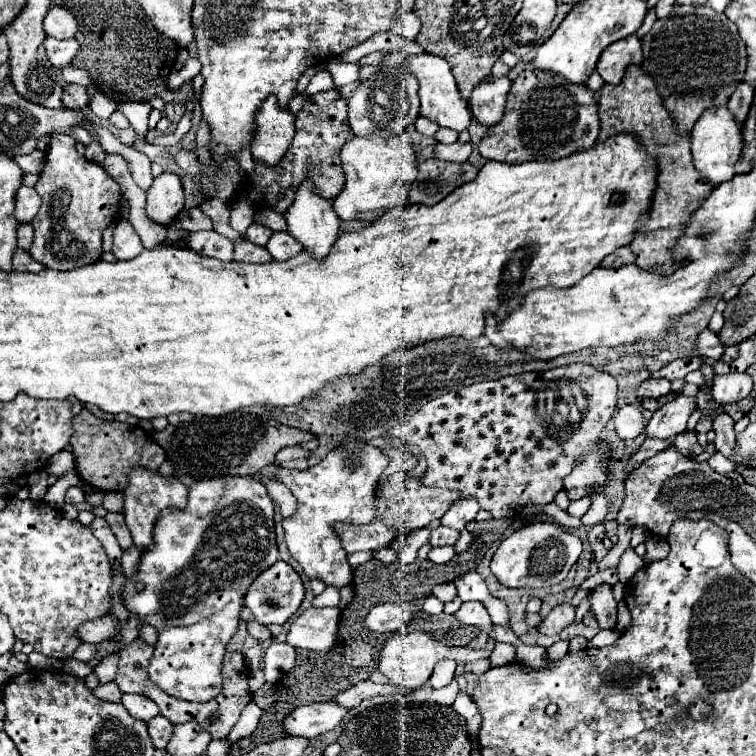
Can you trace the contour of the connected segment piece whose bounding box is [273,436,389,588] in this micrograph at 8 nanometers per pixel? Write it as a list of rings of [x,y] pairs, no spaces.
[[[345,438],[319,464],[307,470],[289,470],[275,466],[275,478],[283,482],[297,498],[297,512],[283,520],[289,554],[301,564],[309,578],[321,578],[325,584],[348,586],[353,570],[347,552],[341,546],[335,526],[339,522],[369,524],[377,518],[375,488],[381,472],[389,466],[389,456],[361,438]]]

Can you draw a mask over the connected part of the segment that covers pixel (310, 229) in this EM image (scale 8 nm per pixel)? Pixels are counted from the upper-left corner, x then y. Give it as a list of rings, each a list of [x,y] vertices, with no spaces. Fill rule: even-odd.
[[[305,176],[303,184],[297,188],[295,192],[295,200],[293,204],[289,206],[289,210],[285,212],[285,218],[287,218],[287,230],[293,238],[297,238],[309,252],[313,252],[313,256],[317,258],[325,258],[325,254],[329,254],[333,242],[337,240],[339,236],[339,226],[341,226],[341,220],[339,216],[335,214],[333,206],[331,206],[331,200],[315,194],[315,184],[309,176]]]

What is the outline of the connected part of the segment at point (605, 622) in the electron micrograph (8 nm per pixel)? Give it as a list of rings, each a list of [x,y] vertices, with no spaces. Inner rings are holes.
[[[599,584],[589,592],[591,610],[599,622],[599,628],[615,628],[617,622],[617,602],[613,598],[609,584]]]

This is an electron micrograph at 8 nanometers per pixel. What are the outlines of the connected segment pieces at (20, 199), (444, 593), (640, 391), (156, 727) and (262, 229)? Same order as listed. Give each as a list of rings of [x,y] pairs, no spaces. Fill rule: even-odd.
[[[23,186],[17,192],[17,200],[15,200],[15,218],[19,224],[29,224],[33,222],[33,218],[37,216],[41,206],[41,198],[35,192],[35,188]]]
[[[453,582],[441,584],[437,588],[433,588],[433,596],[437,596],[441,602],[451,602],[457,596],[457,588]]]
[[[647,378],[645,382],[641,382],[641,386],[637,388],[637,398],[659,398],[671,392],[671,382],[665,378]]]
[[[155,716],[153,720],[147,722],[149,726],[149,736],[153,740],[153,746],[157,750],[165,750],[169,738],[173,736],[173,724],[165,716]]]
[[[253,222],[253,224],[247,228],[247,234],[245,234],[245,236],[247,236],[247,238],[253,242],[253,244],[265,246],[265,244],[269,242],[271,234],[273,234],[273,230],[271,230],[271,228],[267,228],[267,226],[263,226],[263,224]]]

